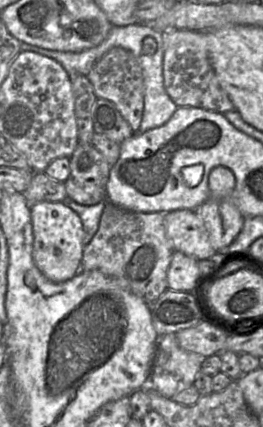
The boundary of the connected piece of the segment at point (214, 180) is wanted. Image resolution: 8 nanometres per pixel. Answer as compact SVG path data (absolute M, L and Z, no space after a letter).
M224 166L214 167L208 177L210 198L194 211L201 218L216 252L224 251L242 230L245 217L231 200L236 179Z

